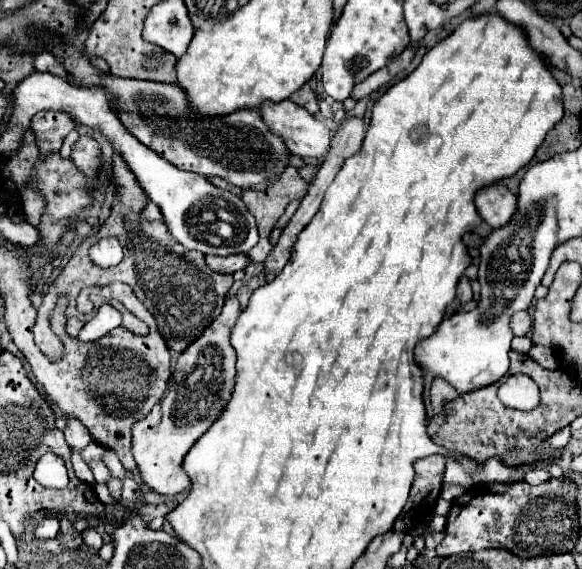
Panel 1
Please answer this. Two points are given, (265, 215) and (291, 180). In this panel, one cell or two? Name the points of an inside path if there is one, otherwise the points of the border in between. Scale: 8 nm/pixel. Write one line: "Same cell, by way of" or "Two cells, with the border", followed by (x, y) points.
Same cell, by way of (273, 194)

